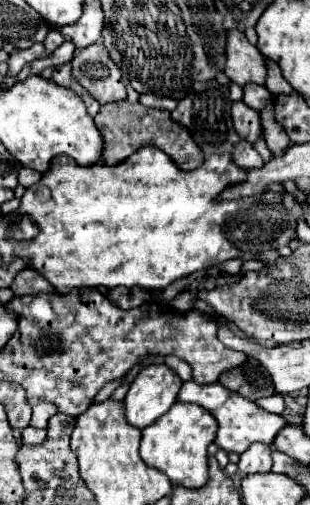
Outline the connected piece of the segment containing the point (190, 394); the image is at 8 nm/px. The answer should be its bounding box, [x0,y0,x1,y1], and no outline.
[179,381,287,455]

